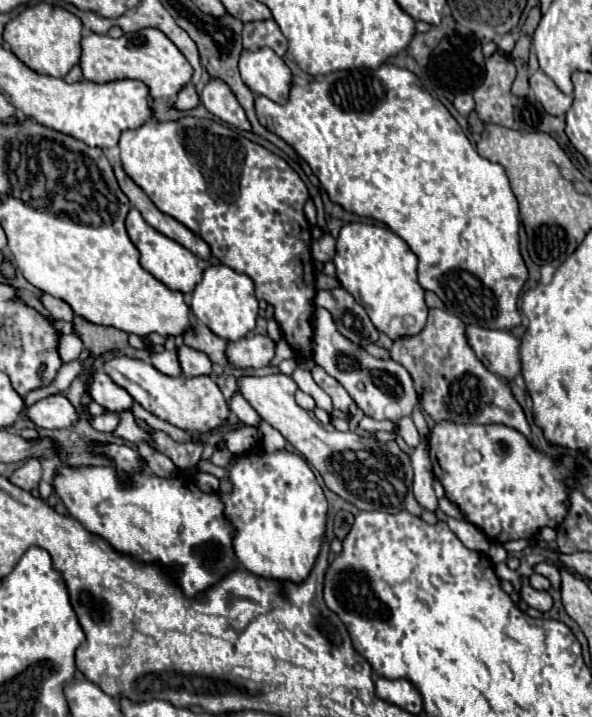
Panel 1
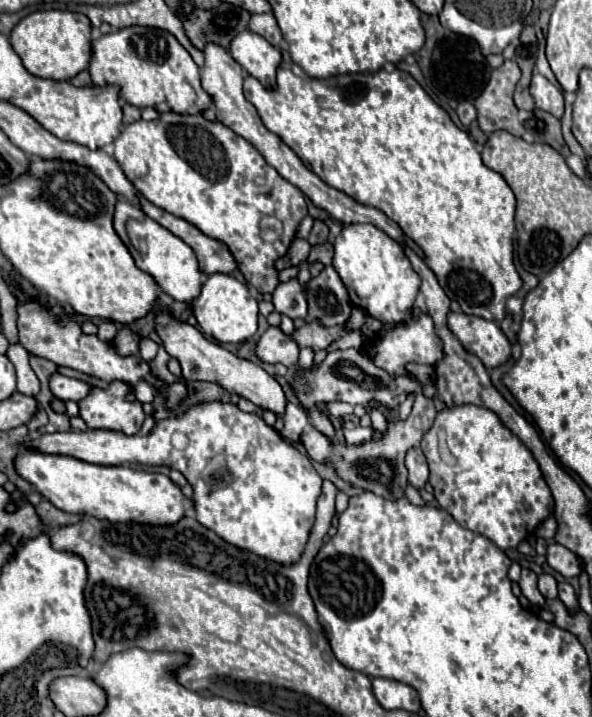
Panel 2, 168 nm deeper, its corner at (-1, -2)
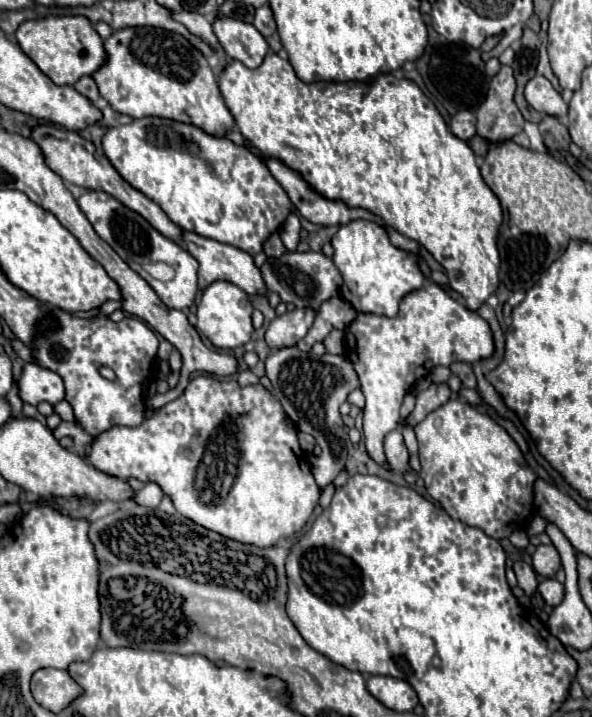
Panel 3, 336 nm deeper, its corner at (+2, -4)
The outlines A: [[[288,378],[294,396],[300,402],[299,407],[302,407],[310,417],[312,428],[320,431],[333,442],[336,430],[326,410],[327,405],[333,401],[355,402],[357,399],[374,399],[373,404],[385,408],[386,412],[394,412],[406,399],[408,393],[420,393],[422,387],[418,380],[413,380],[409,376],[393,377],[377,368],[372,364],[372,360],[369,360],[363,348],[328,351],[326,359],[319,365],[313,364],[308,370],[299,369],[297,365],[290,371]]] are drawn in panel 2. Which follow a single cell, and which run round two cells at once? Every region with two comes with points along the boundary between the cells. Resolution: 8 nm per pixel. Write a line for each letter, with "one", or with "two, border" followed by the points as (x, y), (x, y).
A: one

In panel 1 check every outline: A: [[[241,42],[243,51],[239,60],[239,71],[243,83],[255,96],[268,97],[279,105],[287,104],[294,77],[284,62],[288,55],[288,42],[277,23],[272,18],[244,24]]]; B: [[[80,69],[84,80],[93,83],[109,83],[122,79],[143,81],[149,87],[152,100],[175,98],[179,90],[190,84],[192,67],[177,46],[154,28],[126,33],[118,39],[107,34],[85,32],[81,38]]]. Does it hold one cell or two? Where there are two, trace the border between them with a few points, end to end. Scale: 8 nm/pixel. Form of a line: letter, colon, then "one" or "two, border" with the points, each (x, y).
A: two, border (243, 50), (254, 51), (267, 47), (283, 58)
B: one

